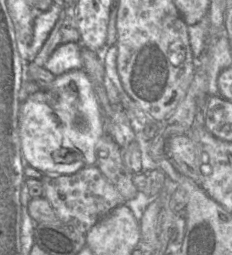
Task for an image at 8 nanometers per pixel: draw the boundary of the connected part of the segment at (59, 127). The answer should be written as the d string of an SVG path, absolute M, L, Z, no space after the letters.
M83 69L55 76L47 89L30 94L19 110L21 149L26 166L31 166L44 175L70 175L86 166L94 166L95 146L103 135L107 135L105 124L105 113L97 100L92 82Z

